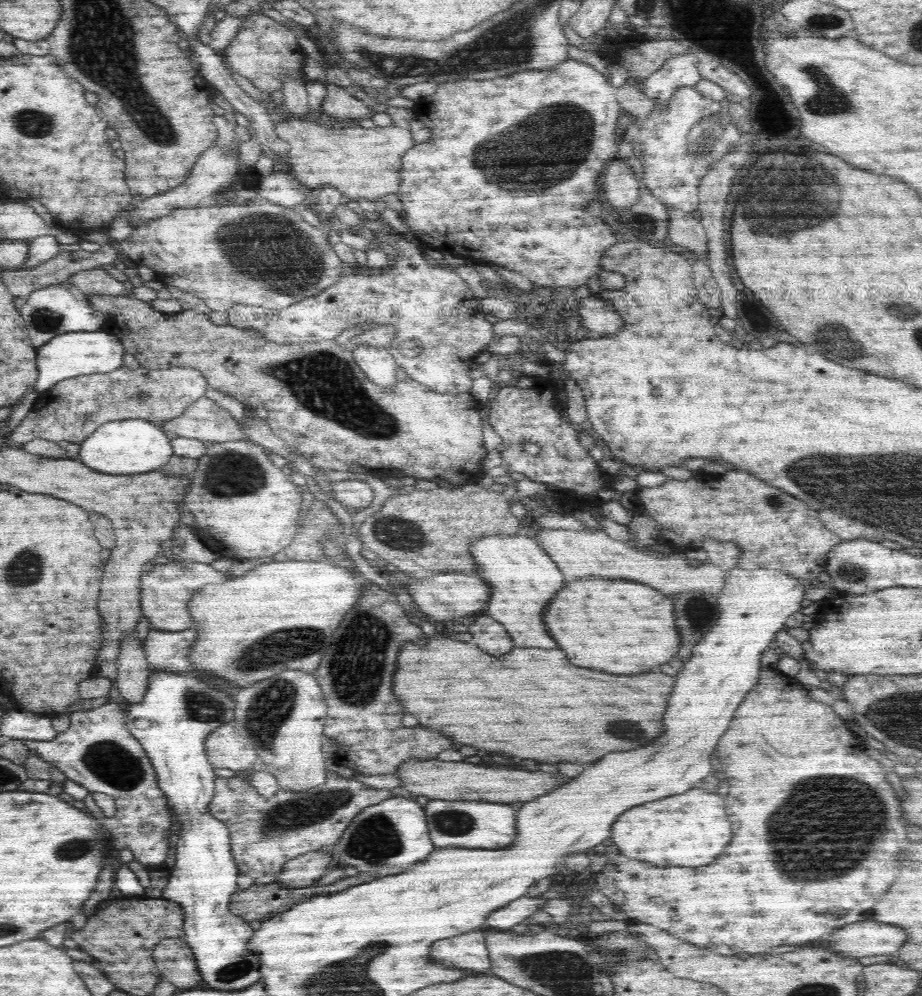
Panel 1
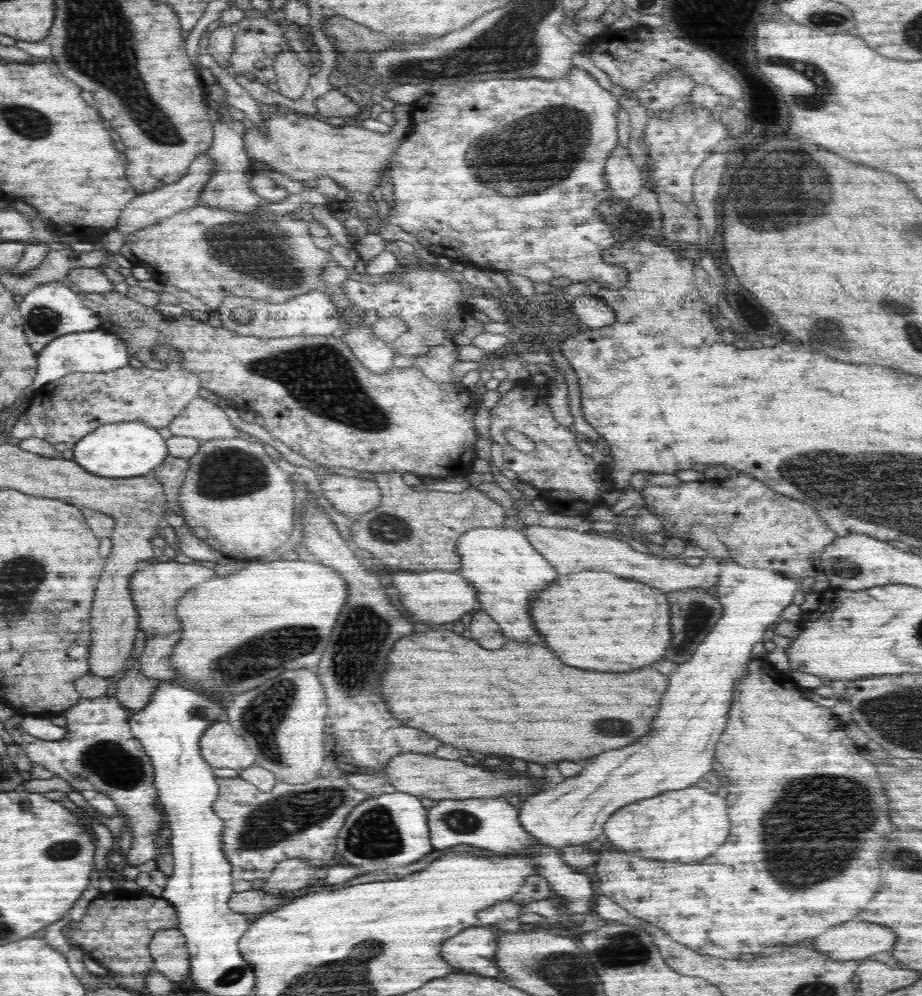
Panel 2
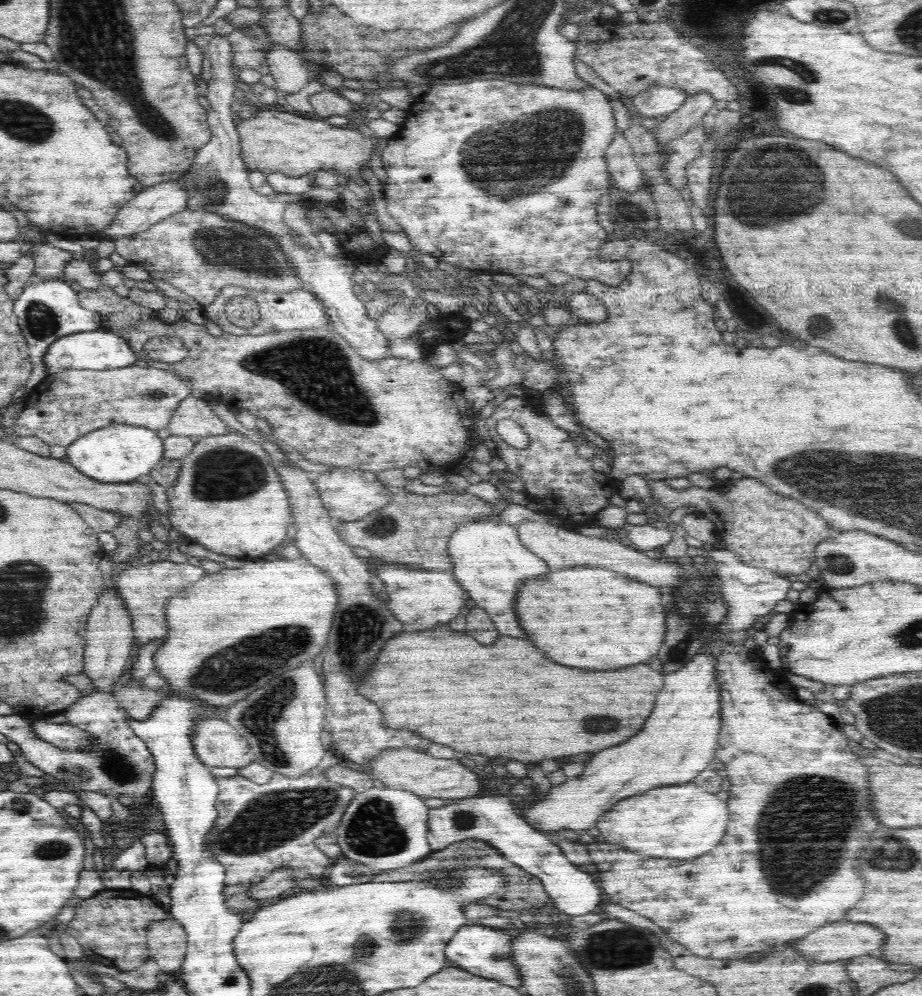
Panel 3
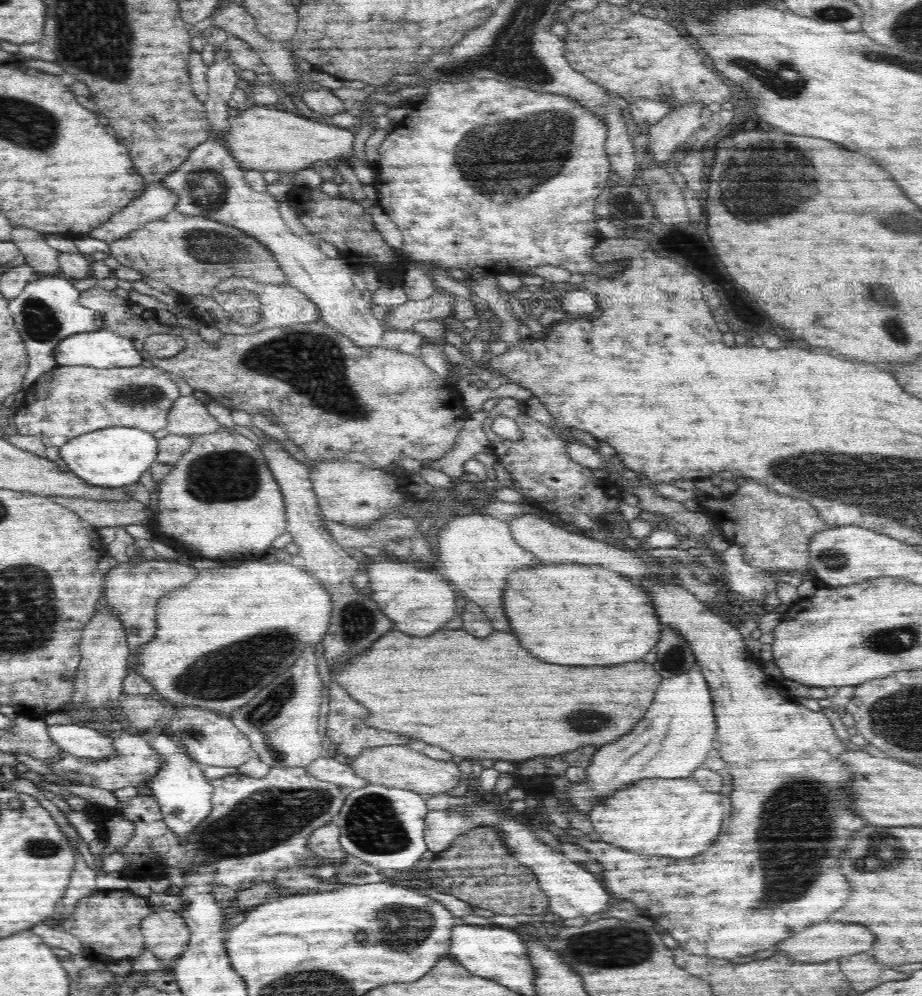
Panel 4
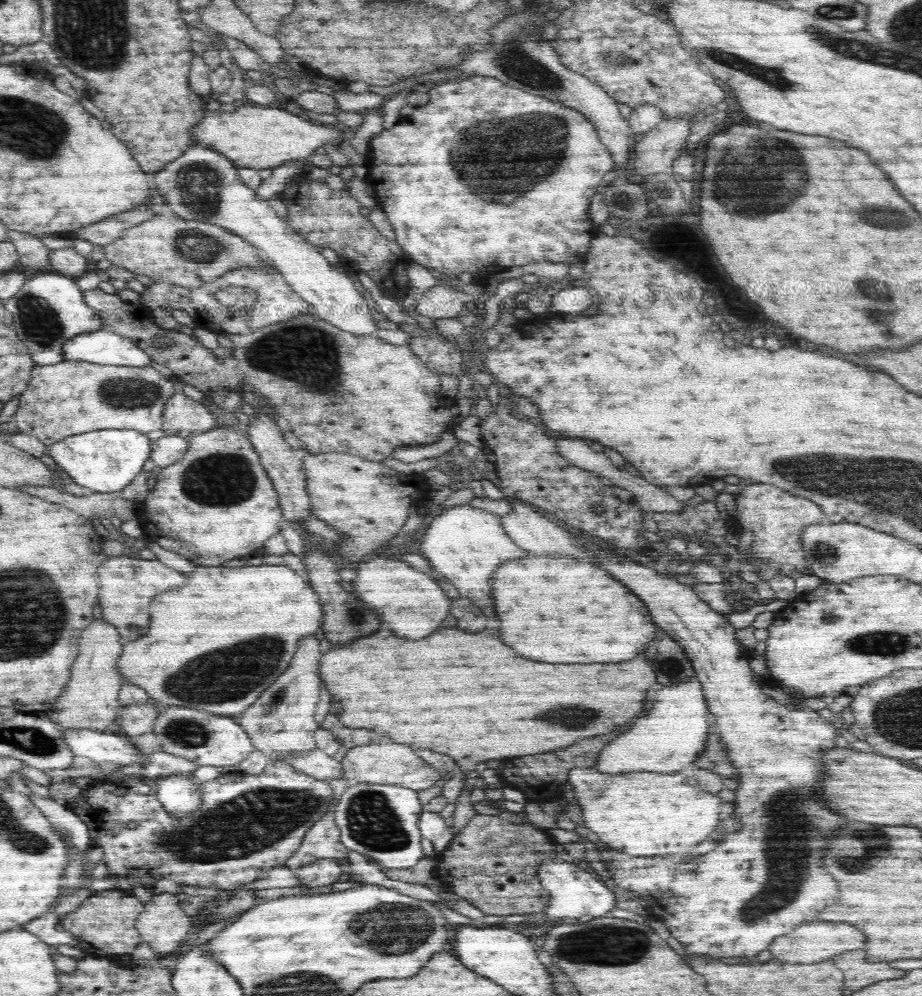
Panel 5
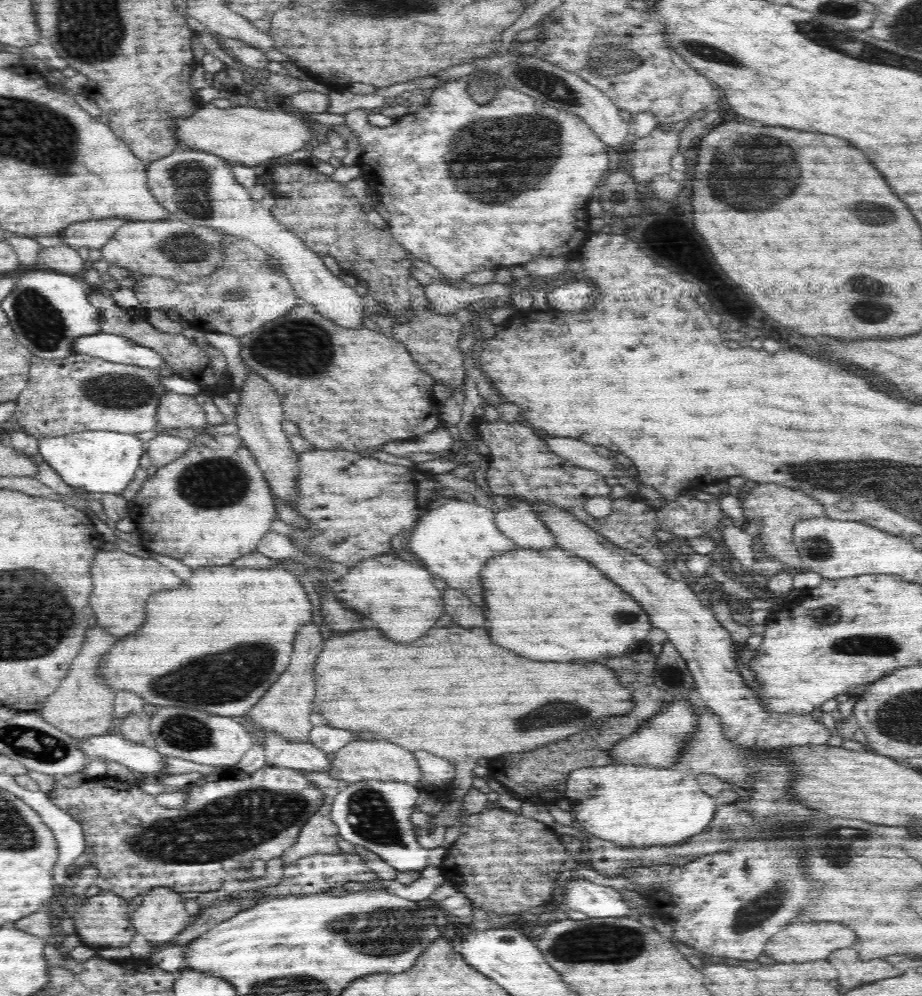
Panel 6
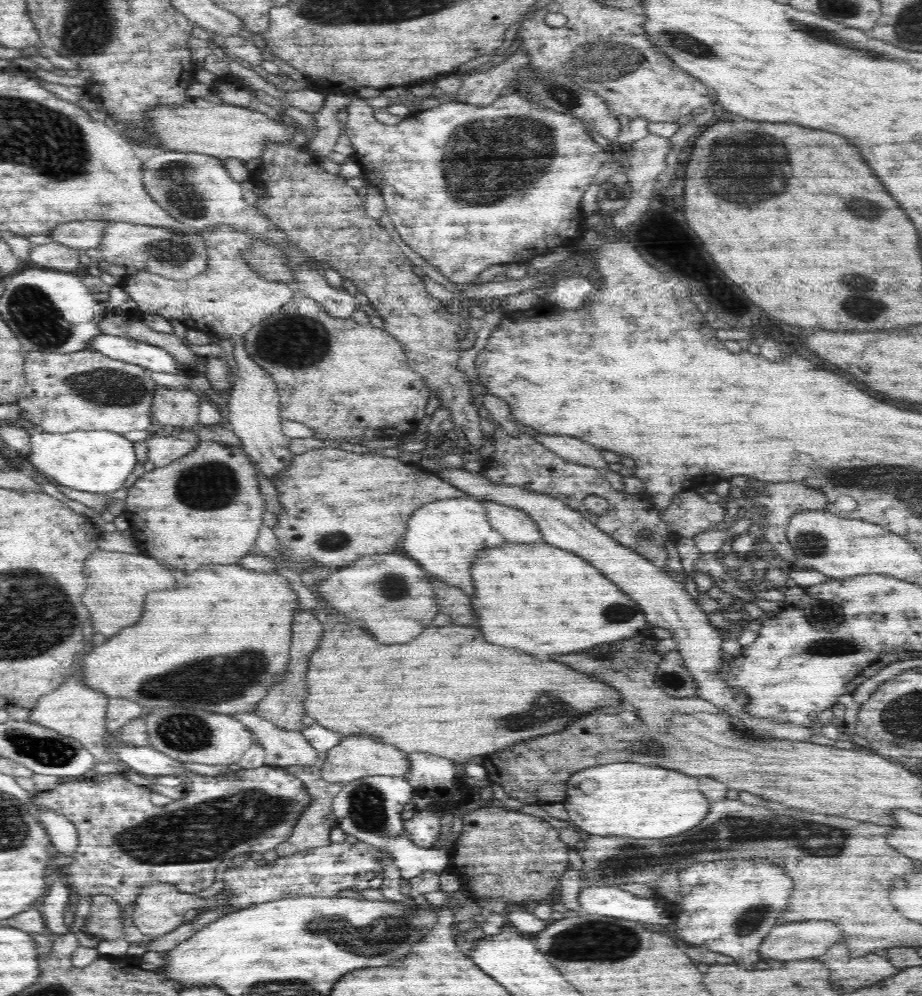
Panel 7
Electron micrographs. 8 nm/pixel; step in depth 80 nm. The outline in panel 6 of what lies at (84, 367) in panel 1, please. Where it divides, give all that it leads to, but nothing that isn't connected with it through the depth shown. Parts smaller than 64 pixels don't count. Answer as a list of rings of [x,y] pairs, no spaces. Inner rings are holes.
[[[100,332],[84,336],[74,343],[73,354],[92,356],[118,364],[157,369],[167,365],[158,352],[143,345],[133,344],[129,339]]]

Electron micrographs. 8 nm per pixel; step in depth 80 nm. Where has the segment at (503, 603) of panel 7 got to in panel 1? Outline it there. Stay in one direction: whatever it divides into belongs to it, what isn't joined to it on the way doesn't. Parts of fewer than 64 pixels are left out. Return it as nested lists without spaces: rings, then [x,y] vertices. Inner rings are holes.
[[[602,576],[570,582],[548,606],[546,624],[572,664],[610,674],[650,672],[674,660],[680,650],[672,600],[632,580],[606,580]]]

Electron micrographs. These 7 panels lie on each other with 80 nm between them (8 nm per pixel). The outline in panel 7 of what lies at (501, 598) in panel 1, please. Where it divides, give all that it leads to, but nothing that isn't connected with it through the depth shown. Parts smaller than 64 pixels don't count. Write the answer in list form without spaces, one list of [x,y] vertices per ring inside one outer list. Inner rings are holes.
[[[467,495],[462,498],[434,500],[412,512],[402,546],[408,553],[408,558],[414,559],[428,574],[461,588],[464,594],[474,598],[474,582],[470,572],[474,560],[484,548],[496,548],[506,542],[505,536],[492,528],[481,501]]]

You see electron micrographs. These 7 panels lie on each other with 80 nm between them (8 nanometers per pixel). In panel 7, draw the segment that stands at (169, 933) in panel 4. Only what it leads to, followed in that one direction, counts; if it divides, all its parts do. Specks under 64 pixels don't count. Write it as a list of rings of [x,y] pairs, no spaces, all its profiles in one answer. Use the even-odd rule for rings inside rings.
[[[158,882],[147,883],[146,885],[143,885],[142,893],[134,903],[132,922],[134,922],[134,926],[136,926],[136,928],[138,928],[145,936],[158,938],[158,936],[164,936],[164,934],[172,932],[174,928],[182,926],[182,924],[186,922],[186,920],[184,920],[184,914],[191,908],[199,909],[200,906],[210,908],[216,904],[224,904],[224,896],[222,896],[222,894],[205,899],[196,894],[190,895],[182,893],[176,889],[176,885],[158,884]]]

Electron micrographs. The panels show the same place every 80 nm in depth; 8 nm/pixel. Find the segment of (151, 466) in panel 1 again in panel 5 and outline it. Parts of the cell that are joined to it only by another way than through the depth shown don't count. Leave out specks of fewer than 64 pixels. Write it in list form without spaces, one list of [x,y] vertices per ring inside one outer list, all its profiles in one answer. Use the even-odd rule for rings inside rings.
[[[104,429],[70,436],[46,448],[56,462],[70,478],[84,486],[87,491],[118,495],[125,486],[136,478],[144,462],[150,458],[152,441],[146,433],[130,429]]]

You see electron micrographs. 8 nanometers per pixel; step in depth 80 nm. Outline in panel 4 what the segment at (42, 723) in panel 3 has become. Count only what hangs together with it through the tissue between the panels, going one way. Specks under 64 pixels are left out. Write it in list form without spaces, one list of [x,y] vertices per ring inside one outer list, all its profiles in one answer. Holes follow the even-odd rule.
[[[88,724],[50,725],[48,736],[64,753],[76,758],[100,760],[116,758],[112,739]]]

